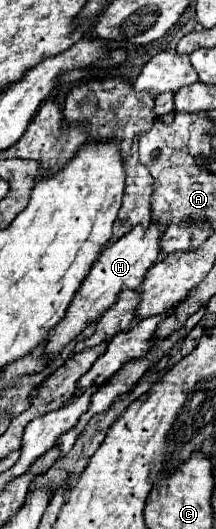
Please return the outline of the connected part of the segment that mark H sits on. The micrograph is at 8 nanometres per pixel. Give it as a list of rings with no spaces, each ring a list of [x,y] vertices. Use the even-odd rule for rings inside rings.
[[[152,223],[148,229],[132,229],[130,233],[126,233],[124,237],[120,237],[118,241],[114,241],[100,253],[100,257],[94,261],[90,273],[82,281],[82,287],[74,295],[70,309],[66,311],[66,317],[56,325],[52,337],[48,339],[48,343],[44,347],[46,361],[54,361],[54,357],[58,357],[58,353],[76,335],[80,335],[92,321],[98,321],[98,317],[102,317],[102,313],[108,311],[116,303],[118,295],[124,289],[138,289],[146,269],[150,265],[154,265],[160,255],[160,237],[162,237],[160,229],[162,227],[158,227],[158,223]]]

